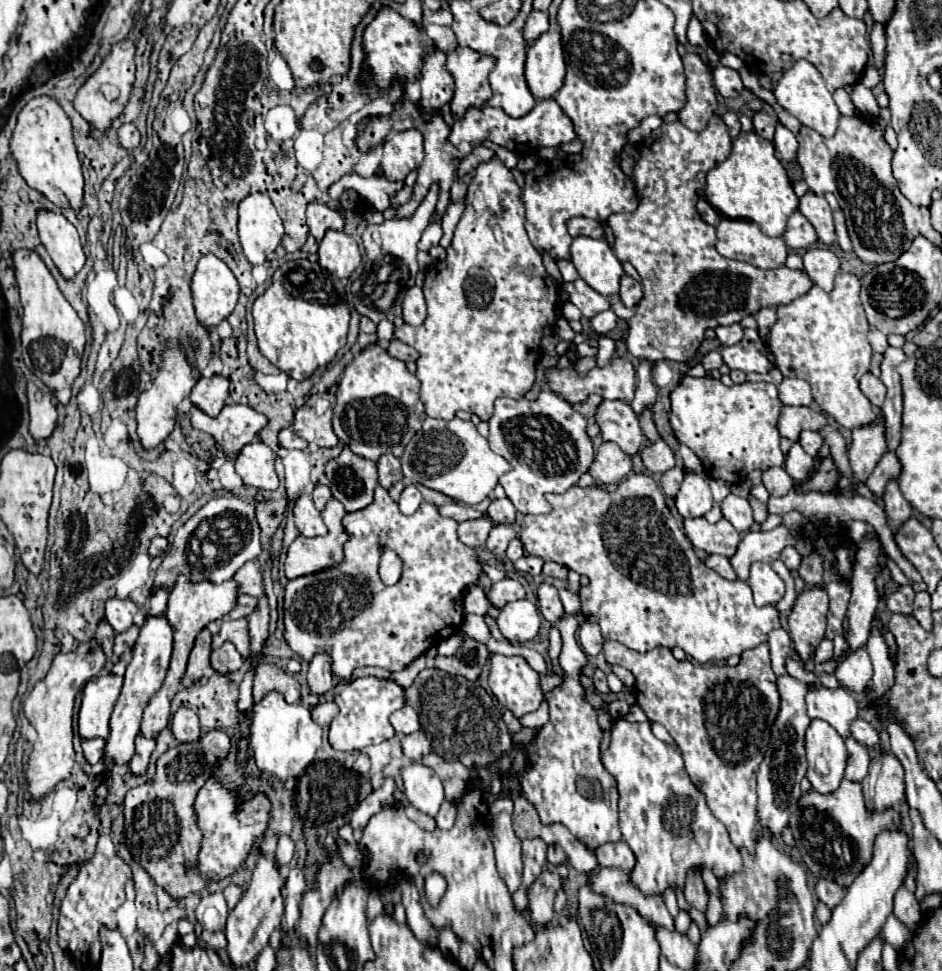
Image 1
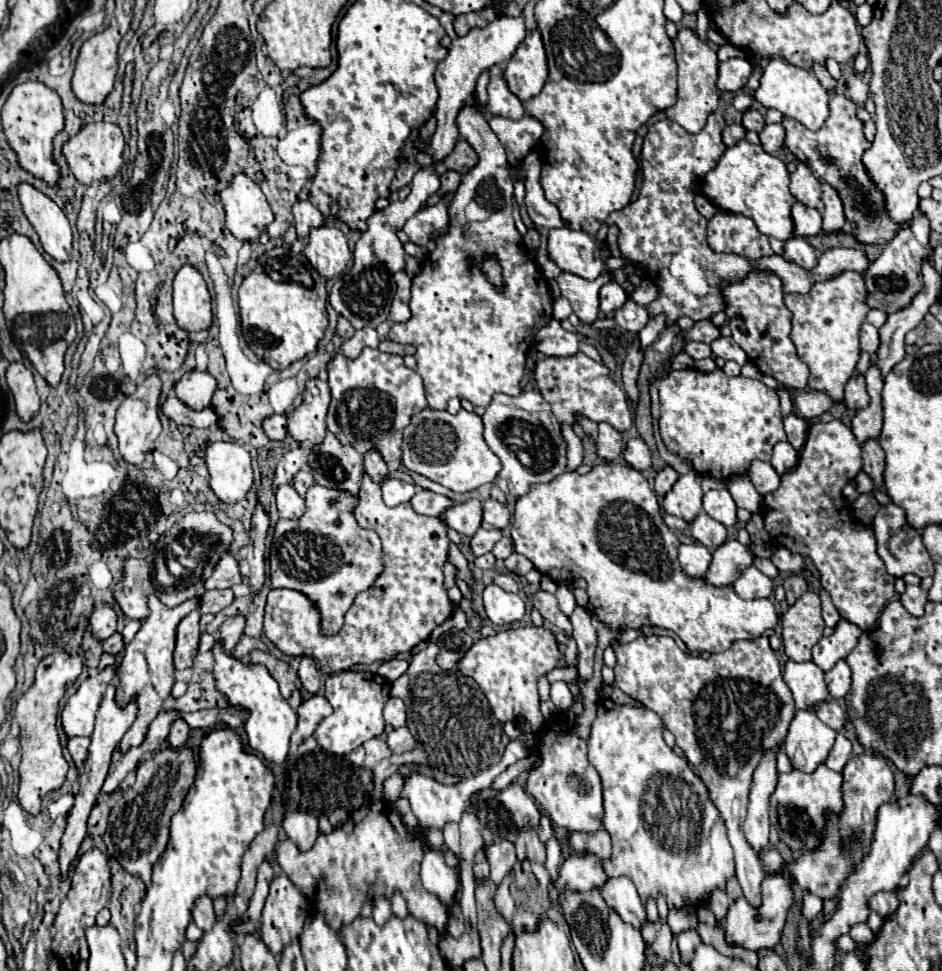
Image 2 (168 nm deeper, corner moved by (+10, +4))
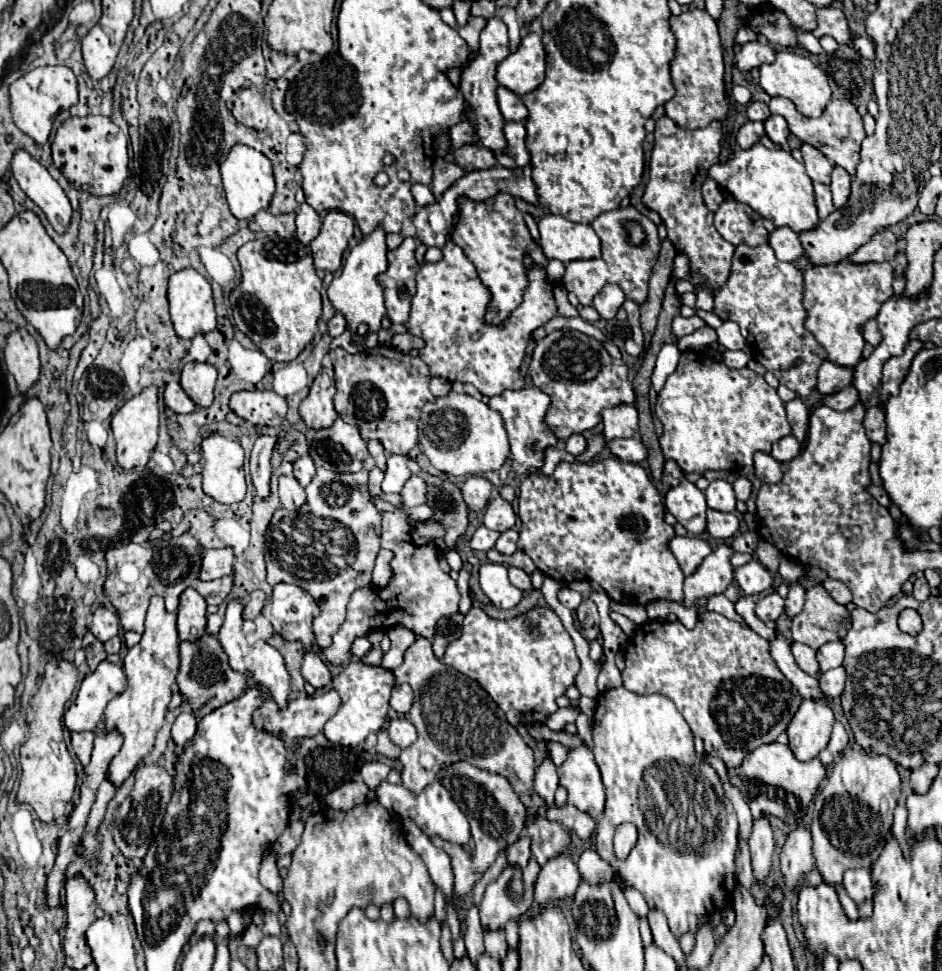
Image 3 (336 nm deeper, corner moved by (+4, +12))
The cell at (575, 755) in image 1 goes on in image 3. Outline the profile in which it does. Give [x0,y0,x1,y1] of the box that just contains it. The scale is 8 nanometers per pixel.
[558,744,604,818]

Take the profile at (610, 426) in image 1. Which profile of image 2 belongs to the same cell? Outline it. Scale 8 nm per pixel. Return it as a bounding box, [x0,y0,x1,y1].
[534,352,632,432]

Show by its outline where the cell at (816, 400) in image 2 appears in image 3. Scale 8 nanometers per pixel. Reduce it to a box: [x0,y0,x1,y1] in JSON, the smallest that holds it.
[818,362,852,396]

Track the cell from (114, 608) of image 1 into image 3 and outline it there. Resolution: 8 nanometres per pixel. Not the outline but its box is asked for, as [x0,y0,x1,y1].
[90,606,120,642]

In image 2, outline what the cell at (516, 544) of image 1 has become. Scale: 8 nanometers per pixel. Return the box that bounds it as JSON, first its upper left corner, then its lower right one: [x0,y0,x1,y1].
[492,534,514,560]

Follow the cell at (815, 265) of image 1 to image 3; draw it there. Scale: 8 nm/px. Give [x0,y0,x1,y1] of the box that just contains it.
[770,228,804,262]

